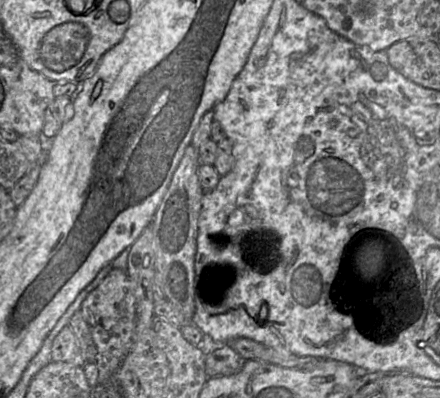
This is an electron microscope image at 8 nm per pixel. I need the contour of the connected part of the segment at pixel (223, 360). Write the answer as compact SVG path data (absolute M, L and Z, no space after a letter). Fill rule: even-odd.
M205 335L203 345L198 347L206 353L205 371L208 378L237 374L246 362L230 345L215 344Z

